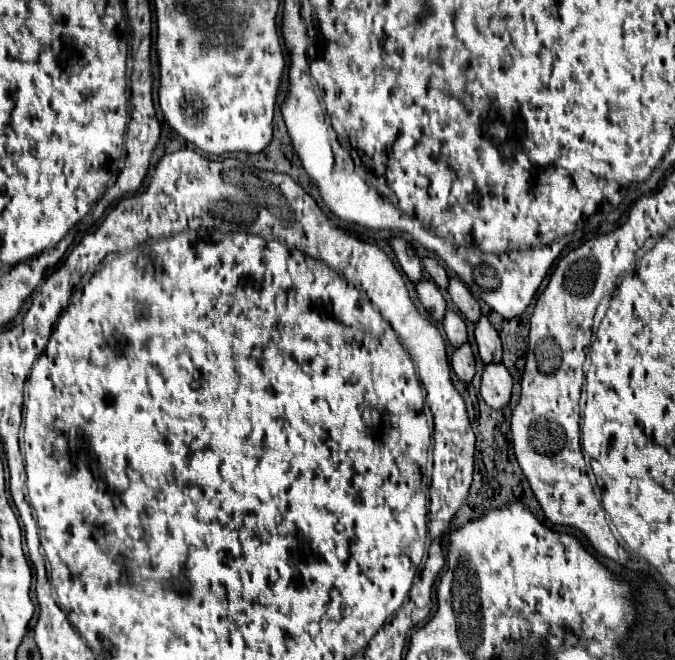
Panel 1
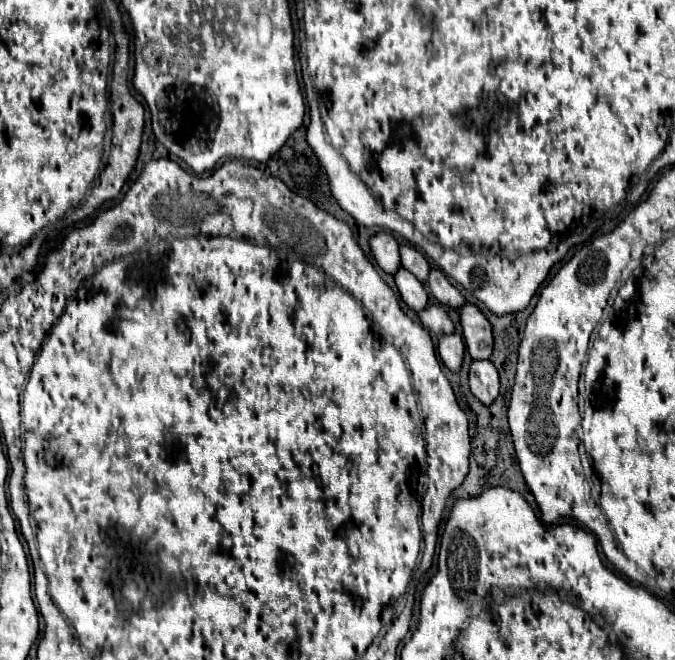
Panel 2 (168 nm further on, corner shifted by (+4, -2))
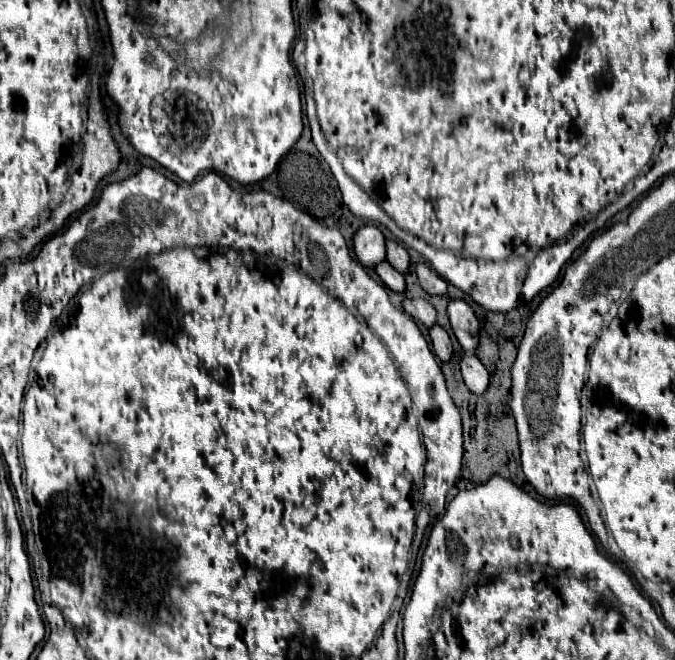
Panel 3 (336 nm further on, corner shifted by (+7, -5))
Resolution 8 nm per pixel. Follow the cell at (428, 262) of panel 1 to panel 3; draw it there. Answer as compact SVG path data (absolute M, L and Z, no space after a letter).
M387 239L385 247L387 247L387 255L385 255L385 259L387 259L387 261L389 261L397 271L405 273L407 267L411 265L411 259L409 259L407 249L405 249L401 243L393 241L393 239Z

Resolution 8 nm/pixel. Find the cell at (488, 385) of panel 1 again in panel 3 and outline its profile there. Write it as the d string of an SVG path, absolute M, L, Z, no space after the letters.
M465 353L465 357L461 359L461 373L469 391L473 391L475 395L485 393L489 385L489 373L473 353Z

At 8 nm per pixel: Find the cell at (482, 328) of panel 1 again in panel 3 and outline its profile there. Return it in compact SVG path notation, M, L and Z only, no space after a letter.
M455 299L455 301L449 301L447 313L449 313L449 321L457 341L465 351L473 353L479 343L479 321L473 309L465 301Z

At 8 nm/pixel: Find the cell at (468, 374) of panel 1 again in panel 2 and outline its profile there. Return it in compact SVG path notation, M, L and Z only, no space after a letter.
M448 334L448 336L440 338L438 352L448 370L452 370L452 372L460 370L462 360L464 360L464 342L458 334Z

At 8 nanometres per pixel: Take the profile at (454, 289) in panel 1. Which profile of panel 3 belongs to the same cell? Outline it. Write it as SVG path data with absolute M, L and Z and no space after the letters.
M415 263L415 273L419 277L421 287L429 295L445 295L447 293L447 281L439 273L435 273L427 263Z

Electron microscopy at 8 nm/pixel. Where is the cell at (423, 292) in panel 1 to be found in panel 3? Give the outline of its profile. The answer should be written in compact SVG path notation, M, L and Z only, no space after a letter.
M387 261L377 263L377 265L375 265L375 273L381 277L381 281L383 281L389 289L393 289L393 291L397 291L397 293L403 293L403 291L405 291L405 279L403 279L403 275L401 275L397 269L393 269Z

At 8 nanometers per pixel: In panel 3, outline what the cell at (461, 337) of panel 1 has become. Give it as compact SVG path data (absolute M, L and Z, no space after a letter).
M403 299L403 309L413 319L421 321L425 327L435 325L437 313L435 313L435 309L433 309L433 305L429 301L425 301L425 299Z

